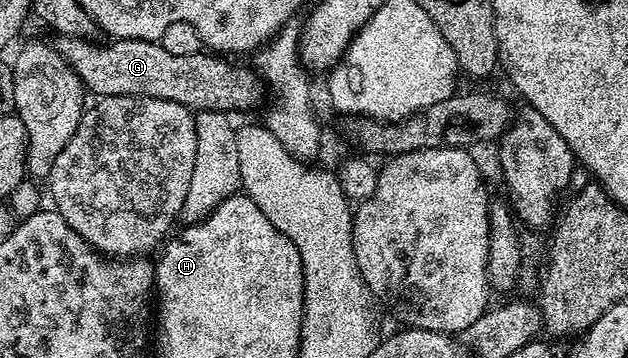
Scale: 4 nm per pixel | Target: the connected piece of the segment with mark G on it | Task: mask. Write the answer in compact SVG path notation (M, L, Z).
M72 37L57 42L56 48L64 60L70 65L89 92L98 97L151 97L152 99L168 99L172 103L180 103L192 111L220 111L230 115L241 109L254 109L264 97L264 82L253 68L245 69L242 65L233 65L233 60L210 51L196 55L171 55L156 41L140 39L110 39L107 45L97 45L97 40L84 37Z

